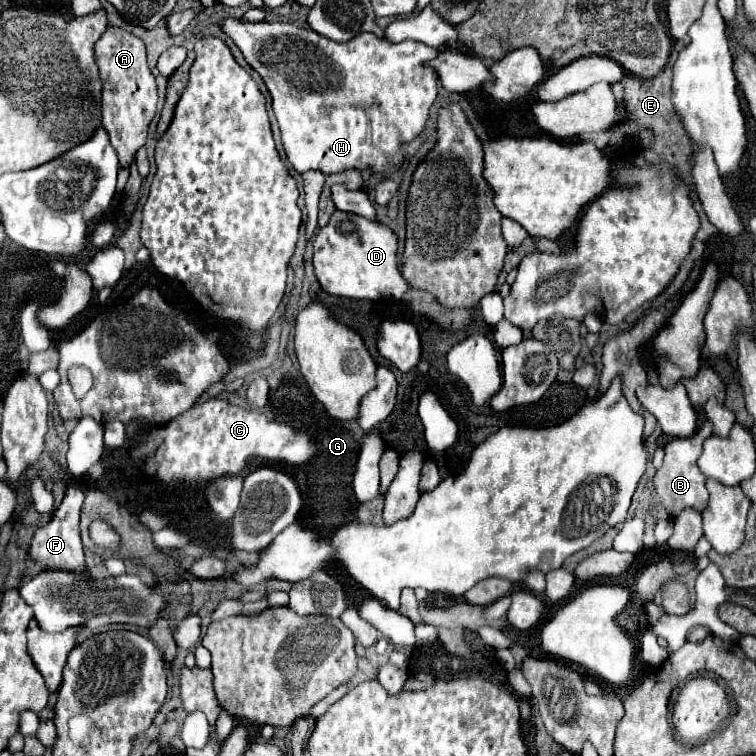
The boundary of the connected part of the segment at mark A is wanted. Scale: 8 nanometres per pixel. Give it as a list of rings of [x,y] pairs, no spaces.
[[[107,27],[95,45],[95,53],[103,79],[103,129],[119,155],[121,167],[131,167],[135,153],[147,143],[149,123],[157,111],[157,83],[153,73],[147,69],[143,41],[129,31]]]

